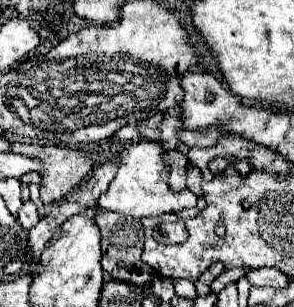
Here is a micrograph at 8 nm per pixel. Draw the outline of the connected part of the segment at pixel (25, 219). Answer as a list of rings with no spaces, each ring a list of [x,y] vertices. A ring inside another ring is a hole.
[[[28,201],[28,203],[24,203],[24,205],[20,207],[20,211],[18,211],[18,221],[20,221],[20,225],[22,225],[24,229],[30,229],[30,227],[34,227],[34,225],[40,221],[38,209],[36,209],[36,205],[34,205],[32,201]]]

